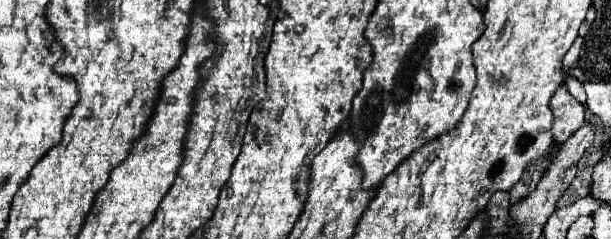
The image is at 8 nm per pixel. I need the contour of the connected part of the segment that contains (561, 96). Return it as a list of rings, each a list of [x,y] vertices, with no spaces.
[[[564,85],[550,99],[550,109],[554,113],[552,135],[556,143],[564,143],[576,129],[582,127],[586,109],[572,95],[568,95]]]

